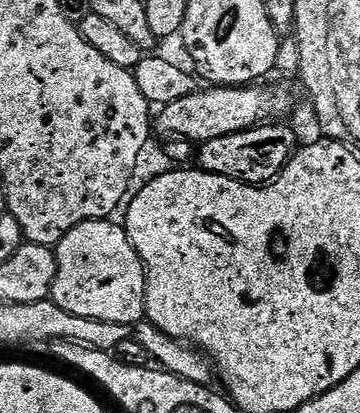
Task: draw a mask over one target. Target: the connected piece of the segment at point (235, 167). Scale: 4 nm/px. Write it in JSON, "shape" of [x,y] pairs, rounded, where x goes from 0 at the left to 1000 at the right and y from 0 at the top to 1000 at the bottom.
{"shape":[[[772,291],[747,300],[719,300],[694,315],[656,320],[644,329],[611,329],[600,339],[558,346],[544,363],[544,392],[581,421],[633,426],[658,441],[683,441],[692,450],[722,450],[758,441],[800,387],[817,373],[833,337],[817,327],[806,305],[781,305]]]}

